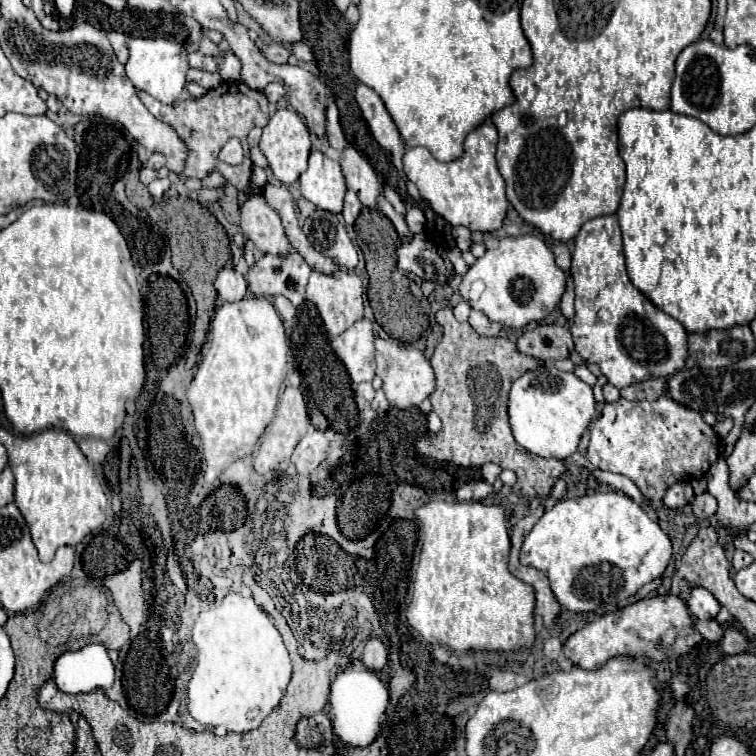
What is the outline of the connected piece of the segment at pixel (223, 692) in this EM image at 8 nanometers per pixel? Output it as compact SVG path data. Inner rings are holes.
M231 591L223 601L213 605L203 601L189 603L183 609L181 621L195 621L191 631L195 649L189 649L193 651L193 677L187 685L187 711L191 719L203 723L205 731L219 730L220 736L259 727L279 705L291 679L289 653L269 615L251 595Z

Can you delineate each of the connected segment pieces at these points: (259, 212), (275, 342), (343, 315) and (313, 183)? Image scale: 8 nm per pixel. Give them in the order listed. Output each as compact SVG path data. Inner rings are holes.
M253 193L241 207L241 231L249 241L269 255L289 255L295 251L285 235L283 221L275 209L271 209L263 195Z
M255 297L237 303L223 303L215 311L215 317L209 327L209 347L203 353L201 365L187 389L187 399L195 415L195 429L203 441L203 453L207 461L207 473L205 473L207 483L213 483L219 477L219 473L233 461L253 453L259 437L273 419L279 387L285 379L287 351L289 345L283 323L275 313L273 303L269 303L267 299Z
M311 269L307 293L309 293L307 299L317 305L329 337L341 335L341 333L343 333L347 327L351 327L355 321L361 321L361 319L363 319L361 279L359 279L355 273L337 269L333 275L325 275L325 273L319 273L317 269Z
M311 151L309 167L299 177L299 183L303 197L315 203L315 207L331 213L343 211L347 187L337 161L325 157L321 151Z

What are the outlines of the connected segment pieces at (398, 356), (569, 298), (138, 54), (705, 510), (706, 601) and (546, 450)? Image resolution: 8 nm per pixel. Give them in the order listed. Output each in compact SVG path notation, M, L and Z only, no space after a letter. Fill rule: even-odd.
M375 339L375 349L377 349L377 375L383 379L383 391L393 407L397 409L417 407L425 397L431 395L431 391L435 389L435 377L431 363L425 359L423 351L403 345L399 341L385 339Z
M569 273L569 275L567 275L567 289L565 289L563 297L561 297L561 311L563 311L563 315L565 315L569 321L571 321L573 315L575 315L573 297L575 297L575 293L573 293L573 279L571 279L571 273Z
M131 37L129 39L129 61L125 65L127 77L133 81L133 85L139 91L149 93L161 103L173 103L183 87L185 87L185 77L189 71L187 63L187 51L183 45L169 41L169 39L141 39L141 37Z
M705 491L705 493L701 493L701 495L697 495L693 499L691 507L693 507L695 517L699 521L705 521L705 519L709 519L717 511L717 501L715 501L715 497L709 491Z
M695 587L691 589L691 597L687 599L687 607L691 609L691 613L697 617L697 619L715 619L715 615L719 613L721 605L719 601L703 587Z
M543 365L535 371L527 371L513 383L509 393L511 429L517 443L529 453L565 459L577 451L583 431L595 417L595 405L593 389L575 373Z

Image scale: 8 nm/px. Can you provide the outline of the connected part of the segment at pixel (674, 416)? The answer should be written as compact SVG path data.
M663 395L653 403L627 399L607 403L591 425L587 457L601 471L629 477L647 499L657 503L673 483L703 477L717 461L719 449L721 439L697 411Z

